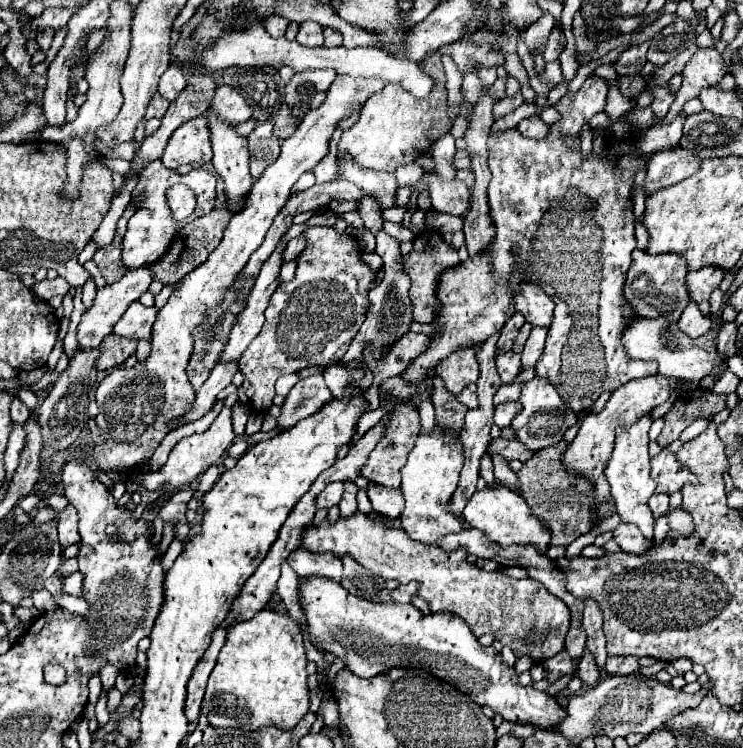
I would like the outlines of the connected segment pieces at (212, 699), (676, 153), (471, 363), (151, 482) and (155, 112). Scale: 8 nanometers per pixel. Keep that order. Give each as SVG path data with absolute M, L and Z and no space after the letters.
M264 608L252 620L234 624L226 644L218 656L218 662L210 674L202 712L208 716L210 726L236 726L256 730L260 726L278 726L284 730L294 728L302 716L308 712L308 686L306 686L306 652L302 646L302 628L290 618L276 610Z
M688 148L662 150L654 154L648 162L648 174L644 182L646 194L652 194L660 188L672 186L696 172L700 158L696 158Z
M462 348L450 354L436 366L436 376L444 380L444 386L450 394L458 394L464 386L472 384L480 376L480 368L472 348Z
M222 408L222 412L216 416L216 420L212 422L212 426L202 432L202 434L194 434L188 438L182 438L170 452L168 462L156 470L156 472L148 472L142 480L144 488L150 492L156 492L160 488L164 488L166 492L174 492L178 488L184 488L188 484L192 484L204 470L208 470L212 464L218 462L218 458L226 452L226 448L232 444L234 440L234 430L232 430L232 412L230 408Z
M154 94L154 98L150 100L150 104L148 104L148 112L146 112L146 118L162 118L164 116L164 112L168 110L168 100L164 100L162 96L158 96L158 94Z

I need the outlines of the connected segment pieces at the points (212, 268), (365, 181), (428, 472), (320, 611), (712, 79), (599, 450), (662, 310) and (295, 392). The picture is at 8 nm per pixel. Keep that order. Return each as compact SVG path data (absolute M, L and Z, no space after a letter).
M336 76L326 92L326 100L320 108L308 110L298 130L282 142L280 156L270 164L260 180L254 182L250 196L240 212L236 212L224 232L222 244L208 256L206 264L200 264L190 272L182 284L172 292L170 300L162 310L158 310L152 336L150 336L150 356L132 368L114 368L96 388L96 402L100 412L96 416L96 426L106 434L102 444L96 444L92 454L100 462L100 470L112 470L120 466L138 466L152 458L160 440L166 436L166 422L172 418L182 418L194 400L194 388L186 378L186 366L194 350L192 332L202 324L204 316L220 308L228 286L234 282L238 272L244 268L248 258L260 248L268 228L272 226L276 214L284 208L290 198L290 188L298 178L312 170L326 154L328 142L334 134L338 120L354 114L370 94L380 92L386 86L384 80L354 80L352 76Z
M342 156L336 162L338 162L338 172L346 180L354 182L364 194L374 196L380 202L380 208L394 206L394 196L398 190L398 182L394 178L394 174L378 172L378 170L370 170L370 168L358 168L358 164L354 164L354 160L350 160L350 156Z
M434 426L434 430L424 436L420 434L416 446L408 454L408 462L402 468L402 492L406 500L406 508L402 512L402 528L416 542L426 546L438 544L440 538L462 532L462 520L454 516L454 512L446 512L446 504L450 504L450 496L454 488L458 488L460 470L462 470L462 446L458 440L450 440L442 434L444 430Z
M320 576L300 582L300 600L302 600L302 608L306 612L306 622L308 622L312 644L318 650L326 650L326 652L332 652L334 656L342 658L344 664L360 678L372 678L372 676L382 674L396 666L402 666L402 668L412 666L412 668L422 668L426 672L432 672L440 680L450 682L460 692L466 692L476 704L492 708L496 714L500 714L508 722L532 724L540 730L558 732L558 724L566 718L566 710L556 702L554 696L540 692L532 686L522 686L518 682L516 670L502 662L500 652L496 652L492 646L480 646L478 640L474 638L474 634L470 632L468 624L460 616L454 616L452 612L424 616L412 604L370 602L370 600L348 594L338 582L320 578Z
M716 46L700 48L684 66L684 82L680 86L680 92L677 92L676 98L672 103L670 110L665 118L658 124L666 125L672 122L682 111L682 106L686 100L696 98L702 88L716 86L724 76L726 76L726 66L722 54L716 50Z
M660 374L638 378L638 380L630 380L626 386L618 388L610 396L610 400L606 402L602 412L588 414L584 418L576 438L572 440L572 444L568 446L566 454L562 456L562 462L566 464L566 470L580 472L580 474L588 476L594 482L594 488L596 488L594 490L594 500L596 500L596 508L598 508L598 518L604 518L604 516L614 512L610 486L606 484L606 476L604 476L606 462L610 460L610 452L614 450L614 428L618 428L618 424L632 424L634 420L638 420L638 416L650 414L650 410L660 406L662 402L666 402L676 388L678 388L678 380L670 380L670 378L664 378Z
M642 250L632 252L632 264L624 282L624 298L634 308L638 316L658 318L664 316L668 320L678 320L686 304L690 302L684 288L684 276L686 276L686 260L678 254L660 254L652 256Z
M322 374L302 378L286 396L282 404L282 414L278 416L280 430L292 428L298 420L312 416L326 402L332 400L332 392L324 382Z

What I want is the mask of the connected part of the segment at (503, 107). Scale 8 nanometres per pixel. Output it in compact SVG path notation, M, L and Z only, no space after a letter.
M518 92L518 94L514 94L514 96L508 96L508 98L498 100L498 102L494 104L494 118L496 118L496 120L498 120L498 118L502 118L504 114L508 114L508 112L516 110L522 102L524 102L524 98L522 98L522 94L520 94L520 92Z

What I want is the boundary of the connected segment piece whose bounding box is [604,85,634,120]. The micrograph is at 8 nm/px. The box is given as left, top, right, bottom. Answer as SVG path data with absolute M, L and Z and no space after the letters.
M613 85L609 89L607 103L604 112L610 116L611 120L617 120L622 115L628 113L634 107L634 102L622 96L618 85Z

